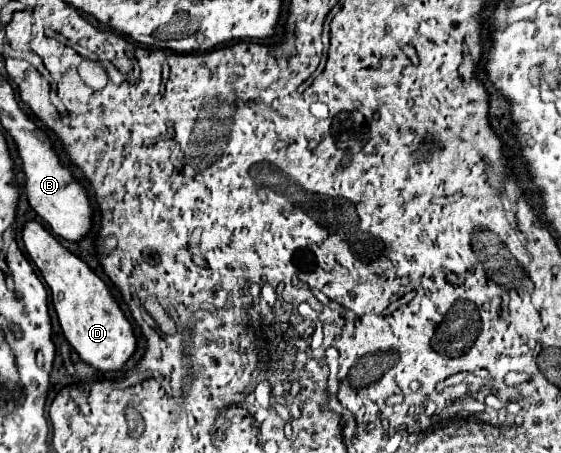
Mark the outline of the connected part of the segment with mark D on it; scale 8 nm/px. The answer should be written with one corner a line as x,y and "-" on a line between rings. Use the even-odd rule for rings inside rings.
29,221
25,225
23,243
29,257
33,259
33,263
37,265
45,283
51,289
51,301
63,327
63,333
71,347
79,353
81,361
101,373
119,371
137,351
137,337
131,321
123,315
109,287
87,267
87,263
69,253
37,221

